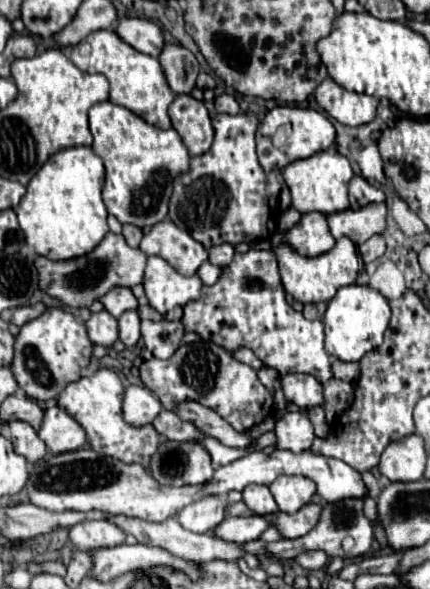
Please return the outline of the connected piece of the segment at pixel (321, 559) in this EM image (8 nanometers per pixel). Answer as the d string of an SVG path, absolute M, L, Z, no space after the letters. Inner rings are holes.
M317 549L317 551L305 551L305 553L301 553L301 555L297 555L295 557L295 561L301 565L301 567L305 567L305 569L323 569L325 565L327 565L327 553L325 551L321 551L321 549Z

